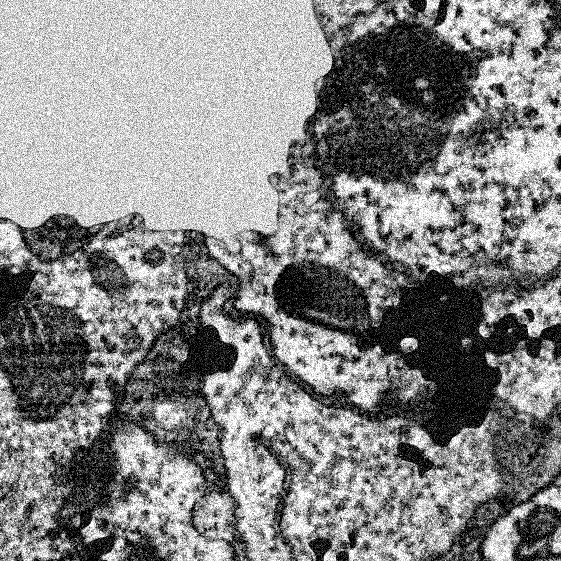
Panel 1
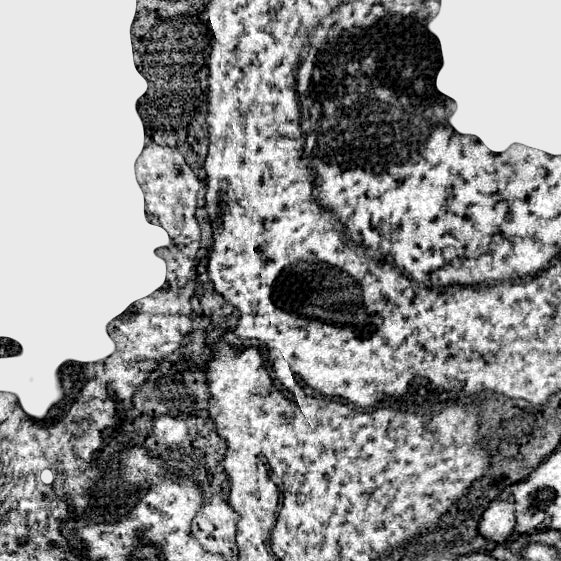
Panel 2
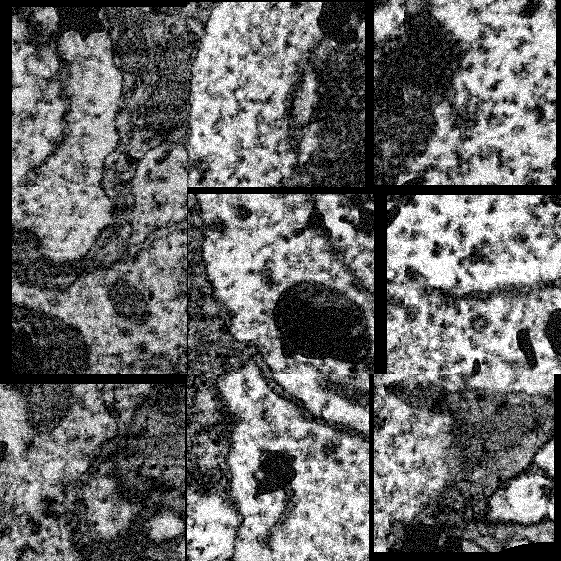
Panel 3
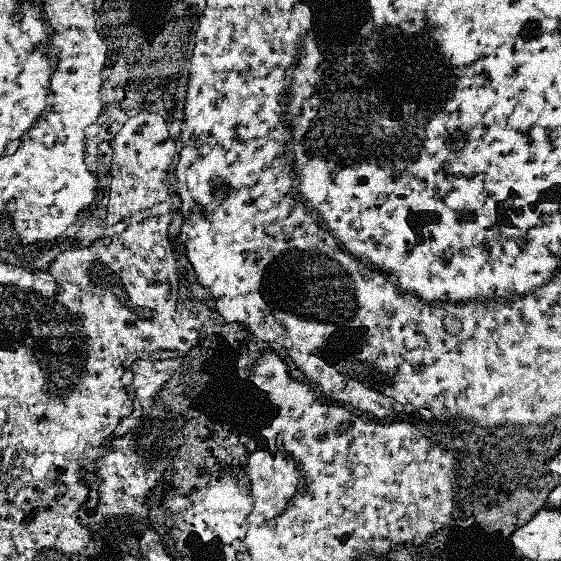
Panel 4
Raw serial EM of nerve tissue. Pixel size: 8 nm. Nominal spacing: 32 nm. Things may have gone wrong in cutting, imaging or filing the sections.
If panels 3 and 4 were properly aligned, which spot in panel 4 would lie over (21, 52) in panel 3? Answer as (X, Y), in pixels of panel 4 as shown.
(2, 23)

